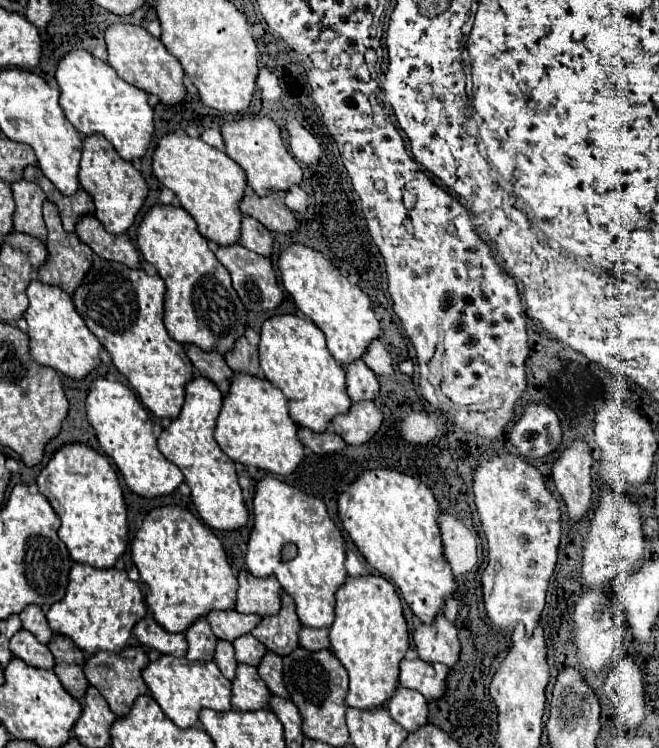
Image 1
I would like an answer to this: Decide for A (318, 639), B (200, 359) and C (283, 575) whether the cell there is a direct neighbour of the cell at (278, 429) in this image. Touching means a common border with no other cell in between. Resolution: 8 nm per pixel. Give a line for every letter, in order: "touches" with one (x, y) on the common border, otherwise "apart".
A: apart
B: touches (229, 384)
C: touches (274, 475)

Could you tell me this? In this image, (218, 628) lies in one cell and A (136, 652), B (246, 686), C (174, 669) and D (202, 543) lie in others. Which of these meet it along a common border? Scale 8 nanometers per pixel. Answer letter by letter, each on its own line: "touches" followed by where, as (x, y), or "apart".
A: apart
B: apart
C: apart
D: touches (220, 610)

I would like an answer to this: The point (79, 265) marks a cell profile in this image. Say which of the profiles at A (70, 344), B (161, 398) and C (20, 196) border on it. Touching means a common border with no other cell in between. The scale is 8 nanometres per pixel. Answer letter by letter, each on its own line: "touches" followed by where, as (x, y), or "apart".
A: touches (54, 285)
B: touches (85, 276)
C: touches (44, 221)

